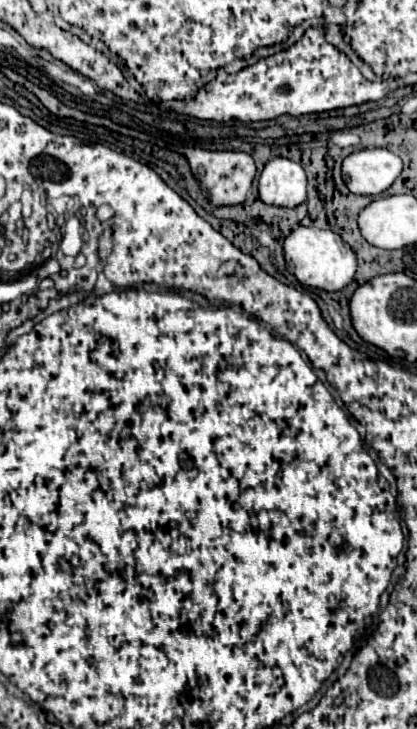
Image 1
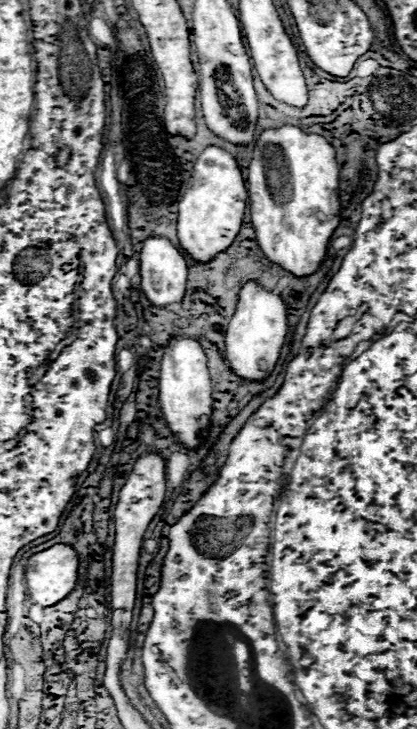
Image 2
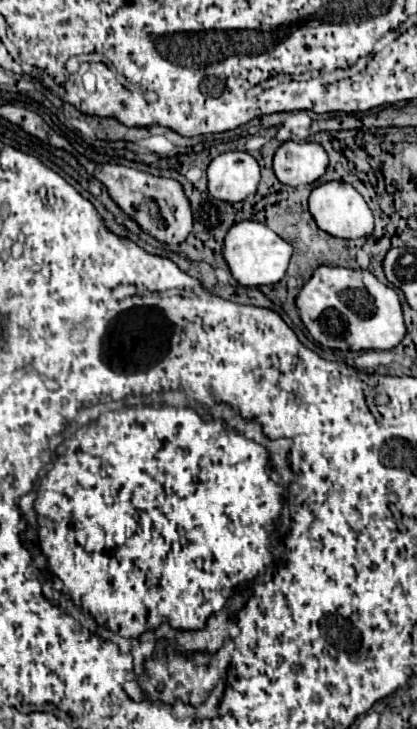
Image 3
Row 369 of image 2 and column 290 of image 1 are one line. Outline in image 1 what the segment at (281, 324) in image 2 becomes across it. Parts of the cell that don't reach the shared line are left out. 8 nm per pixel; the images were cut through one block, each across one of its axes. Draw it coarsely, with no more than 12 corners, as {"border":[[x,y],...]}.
{"border":[[294,228],[288,272],[328,292],[352,282],[356,256],[332,230]]}

